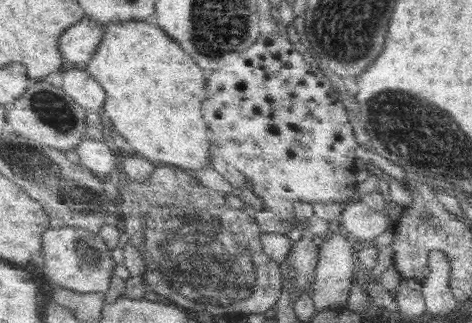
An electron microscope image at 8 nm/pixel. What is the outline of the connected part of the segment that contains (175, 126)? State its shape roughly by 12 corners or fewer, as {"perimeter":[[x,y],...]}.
{"perimeter":[[106,24],[87,71],[142,157],[213,166],[207,73],[169,32]]}

